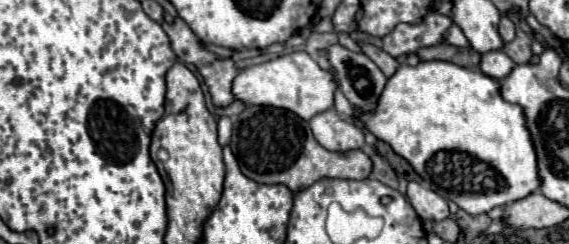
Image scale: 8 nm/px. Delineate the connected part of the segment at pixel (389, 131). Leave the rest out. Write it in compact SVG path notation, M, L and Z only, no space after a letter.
M420 61L414 67L400 65L388 79L376 109L366 113L356 109L350 119L360 119L376 139L388 143L394 153L404 157L422 177L422 185L454 201L466 213L480 215L538 191L536 153L522 121L522 109L504 101L498 93L498 85L500 81L480 71L462 69L448 61Z

